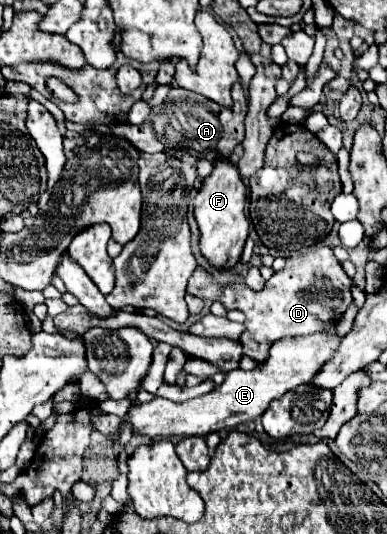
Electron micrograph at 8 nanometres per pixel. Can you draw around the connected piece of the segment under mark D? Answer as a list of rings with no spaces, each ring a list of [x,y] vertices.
[[[322,246],[310,254],[288,256],[286,266],[274,272],[260,292],[248,288],[244,276],[240,274],[236,276],[234,284],[220,286],[216,280],[208,280],[208,270],[200,266],[188,280],[188,292],[202,300],[218,300],[226,306],[226,310],[242,310],[246,314],[246,330],[242,332],[240,344],[244,348],[244,354],[258,362],[266,360],[268,350],[276,340],[320,330],[332,316],[340,312],[344,314],[348,304],[352,302],[350,280],[332,254],[332,248],[328,246]]]

